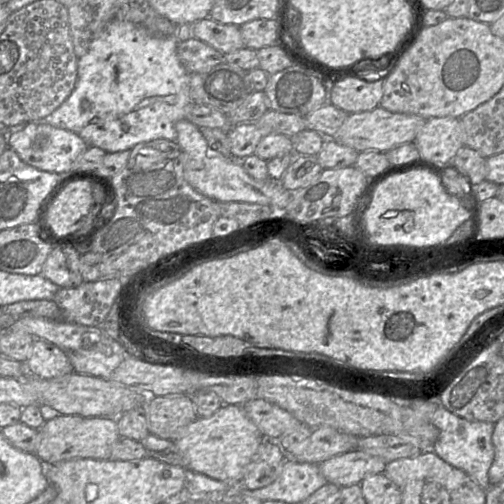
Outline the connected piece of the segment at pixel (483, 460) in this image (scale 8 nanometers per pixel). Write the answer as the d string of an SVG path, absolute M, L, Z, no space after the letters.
M438 402L438 407L433 413L433 425L439 430L439 436L432 451L448 464L464 471L482 489L487 491L492 486L488 473L495 457L495 448L492 443L494 424L468 421L451 413Z

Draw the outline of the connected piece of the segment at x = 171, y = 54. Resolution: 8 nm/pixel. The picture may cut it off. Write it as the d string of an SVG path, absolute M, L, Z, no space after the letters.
M112 21L90 43L88 52L78 59L78 78L71 95L44 121L48 124L78 134L88 146L96 146L107 153L132 150L137 144L156 139L177 141L175 123L186 118L186 106L191 102L189 91L189 72L183 66L177 54L179 37L155 37L149 34L143 27L128 21Z

